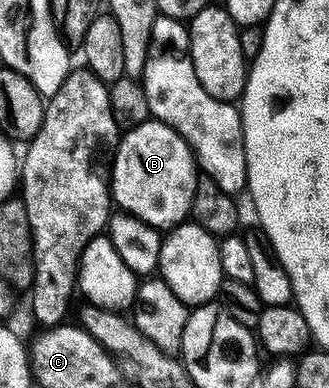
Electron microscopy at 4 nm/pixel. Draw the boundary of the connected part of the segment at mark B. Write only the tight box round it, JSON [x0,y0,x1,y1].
[110,118,199,230]

